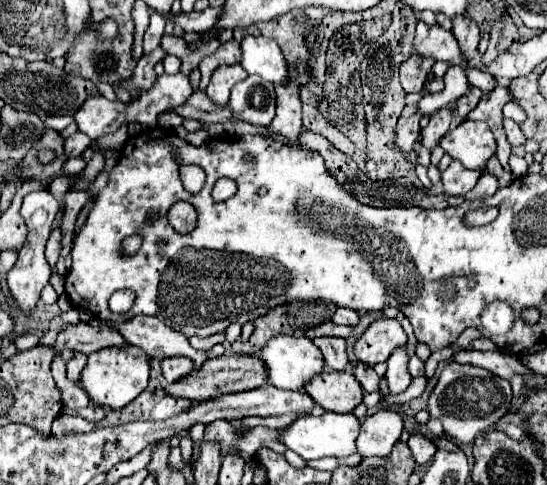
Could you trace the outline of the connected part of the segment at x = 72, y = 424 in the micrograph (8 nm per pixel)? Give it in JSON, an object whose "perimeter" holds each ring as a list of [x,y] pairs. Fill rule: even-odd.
{"perimeter":[[[60,414],[54,422],[52,422],[52,430],[54,434],[62,434],[64,430],[66,432],[74,432],[74,430],[80,430],[80,432],[88,432],[94,428],[94,422],[88,422],[80,416],[68,416],[68,414]]]}

